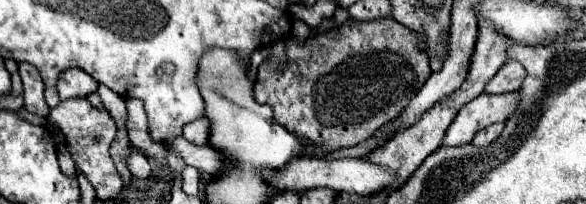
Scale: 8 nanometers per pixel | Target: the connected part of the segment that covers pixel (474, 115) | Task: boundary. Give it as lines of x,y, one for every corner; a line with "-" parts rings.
520,92
494,94
494,96
480,94
478,98
474,98
466,106
462,106
458,116
446,130
442,144
446,144
446,146
468,144
478,130
482,130
490,124
496,124
496,122
506,122
510,118
510,114
514,114
514,110
520,102
518,98
520,98

